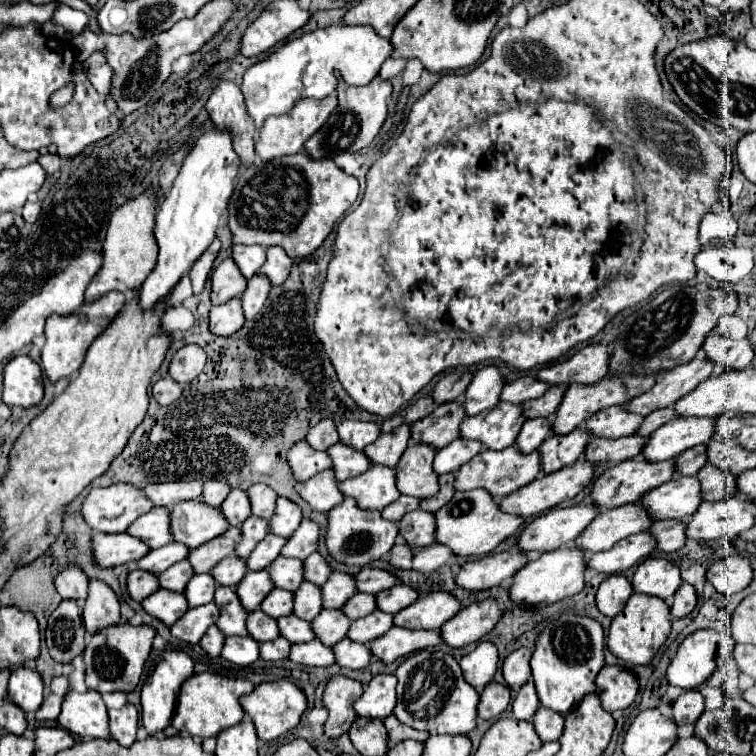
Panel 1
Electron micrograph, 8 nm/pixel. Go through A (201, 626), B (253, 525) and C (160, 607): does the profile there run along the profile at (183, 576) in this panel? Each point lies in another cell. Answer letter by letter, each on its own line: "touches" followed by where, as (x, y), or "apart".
A: apart
B: apart
C: touches (171, 591)

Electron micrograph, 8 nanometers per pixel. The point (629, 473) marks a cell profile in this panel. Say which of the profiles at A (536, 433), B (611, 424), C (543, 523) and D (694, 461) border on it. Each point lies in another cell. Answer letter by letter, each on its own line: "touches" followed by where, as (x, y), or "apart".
A: apart
B: apart
C: touches (595, 504)
D: touches (676, 468)

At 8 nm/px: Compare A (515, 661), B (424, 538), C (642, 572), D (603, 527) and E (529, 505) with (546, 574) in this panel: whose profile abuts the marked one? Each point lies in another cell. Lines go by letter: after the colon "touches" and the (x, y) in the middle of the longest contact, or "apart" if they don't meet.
A: apart
B: apart
C: apart
D: touches (581, 549)
E: apart

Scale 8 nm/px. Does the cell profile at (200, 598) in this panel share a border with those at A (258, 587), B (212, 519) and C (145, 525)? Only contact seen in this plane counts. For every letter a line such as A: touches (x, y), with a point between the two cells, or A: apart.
A: apart
B: apart
C: apart

